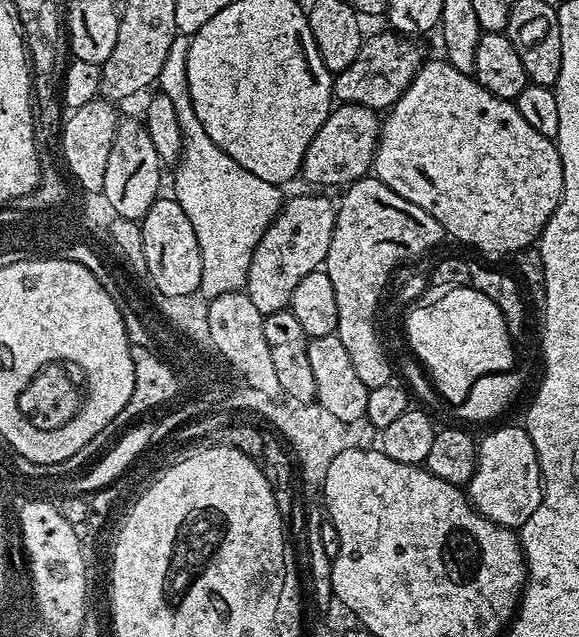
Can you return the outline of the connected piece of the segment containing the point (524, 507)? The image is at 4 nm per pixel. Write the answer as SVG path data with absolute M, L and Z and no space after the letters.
M502 426L486 434L476 446L478 458L468 483L471 506L497 526L520 528L542 503L540 460L528 432L521 426Z

